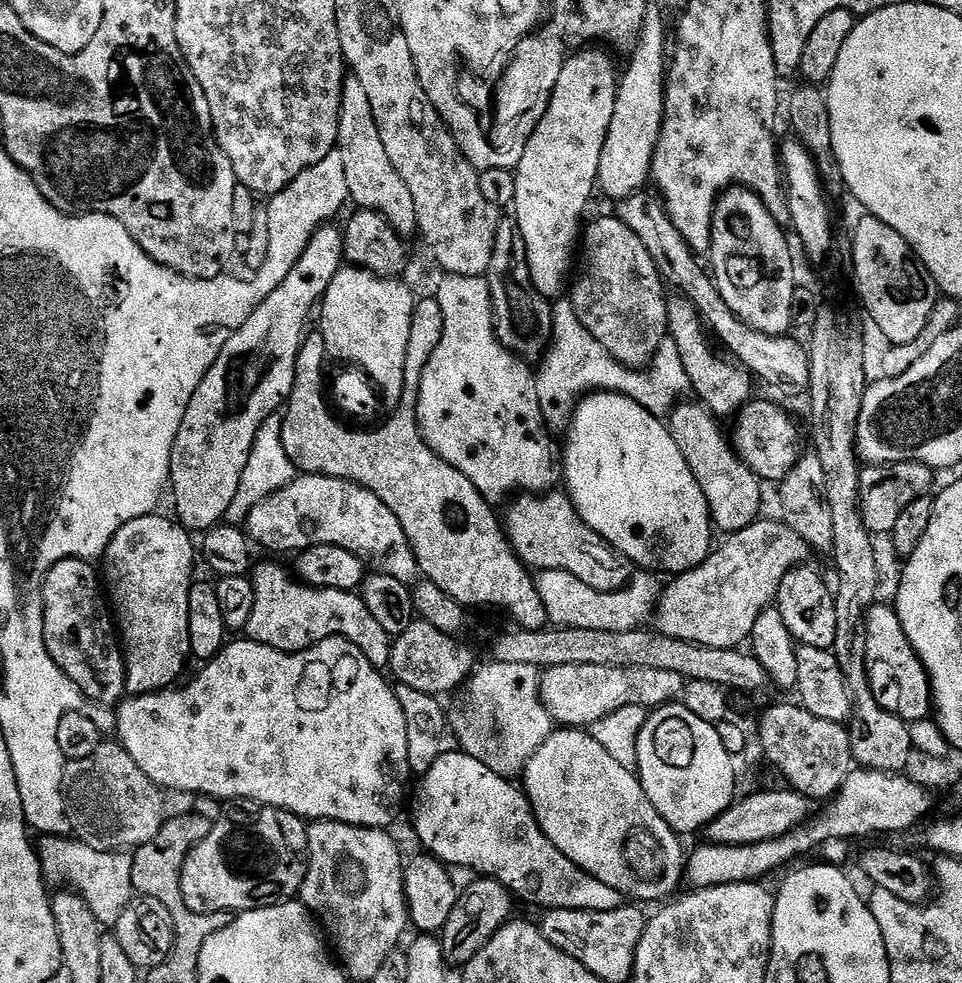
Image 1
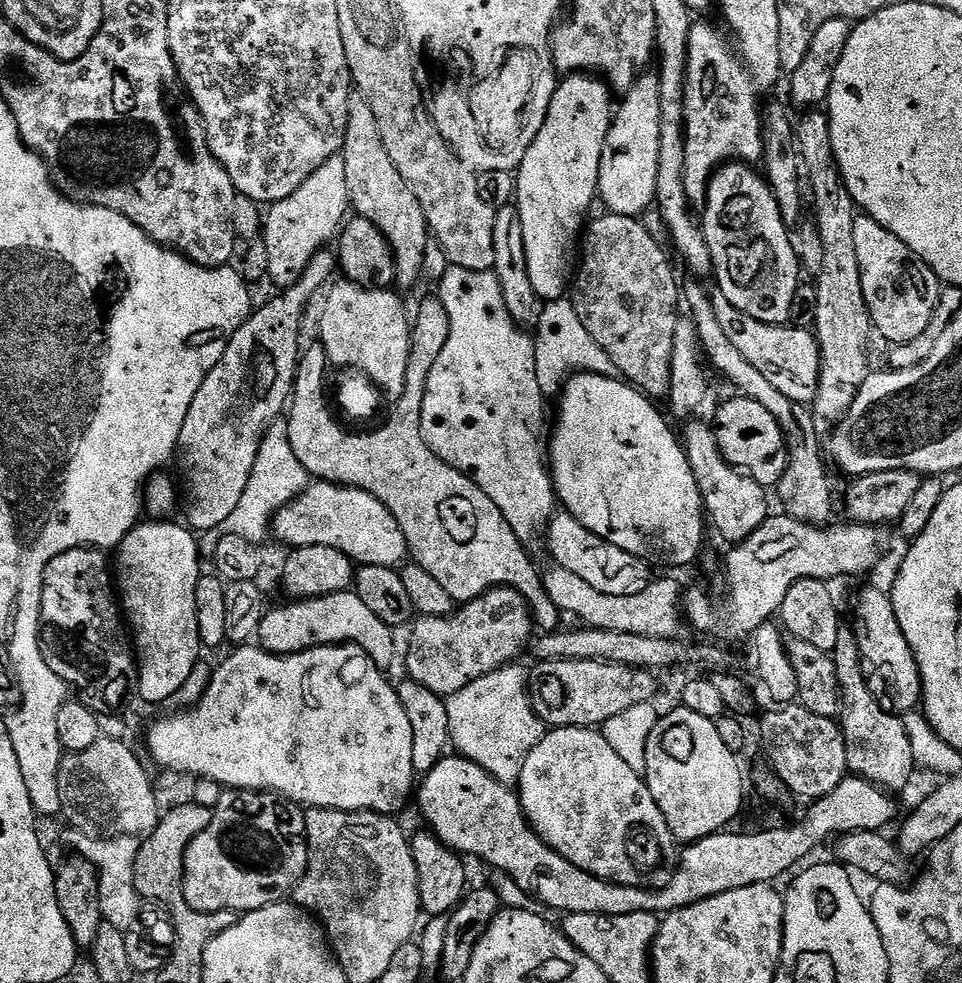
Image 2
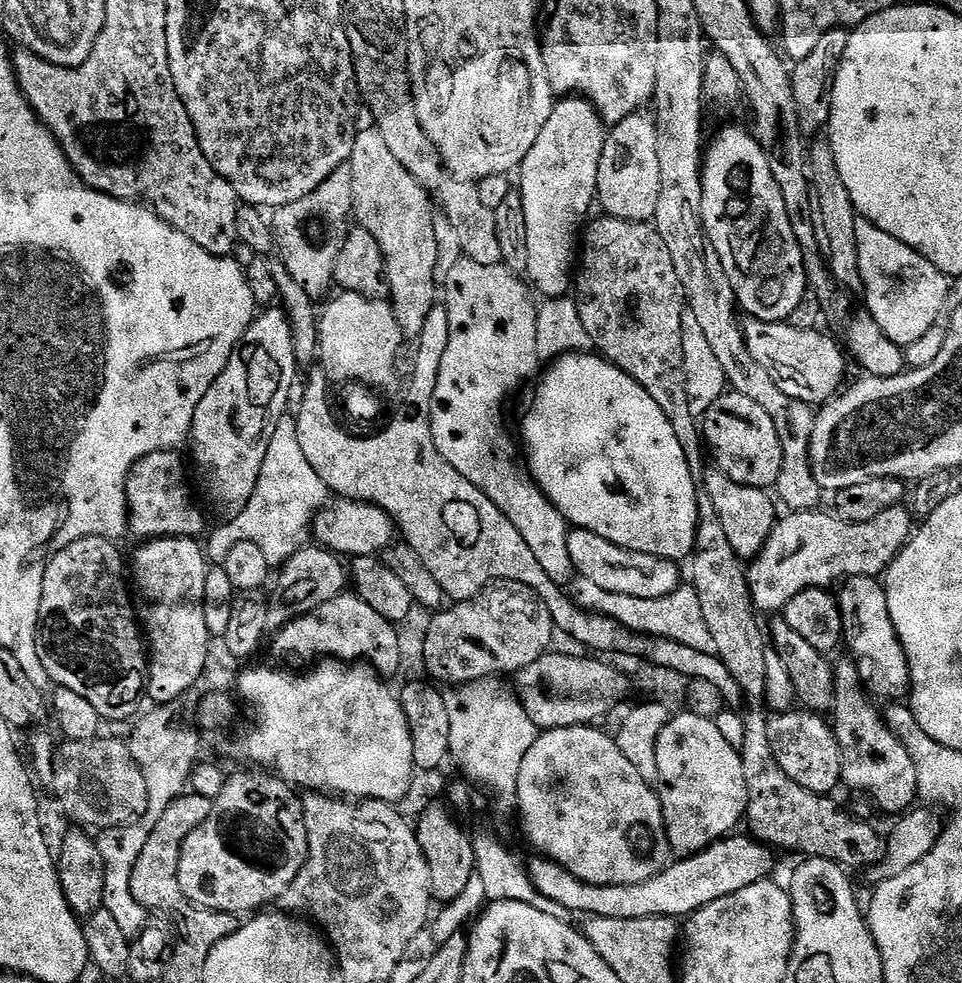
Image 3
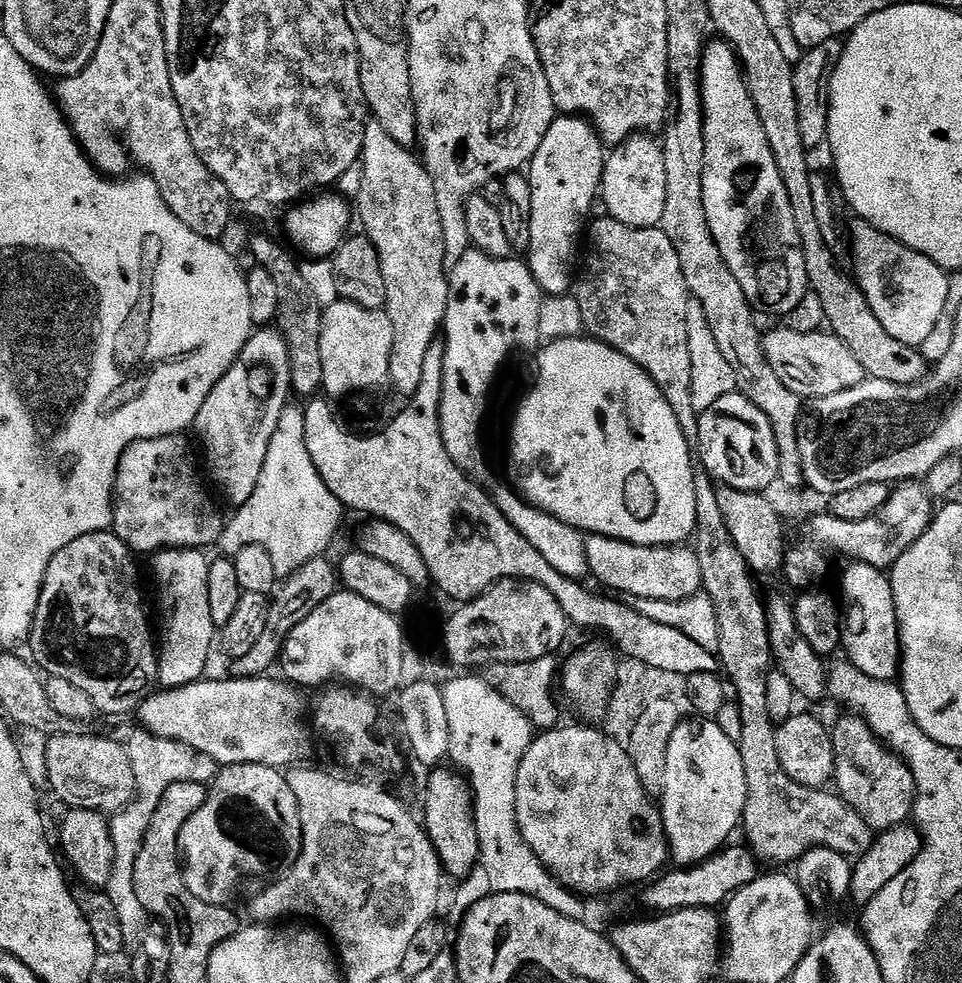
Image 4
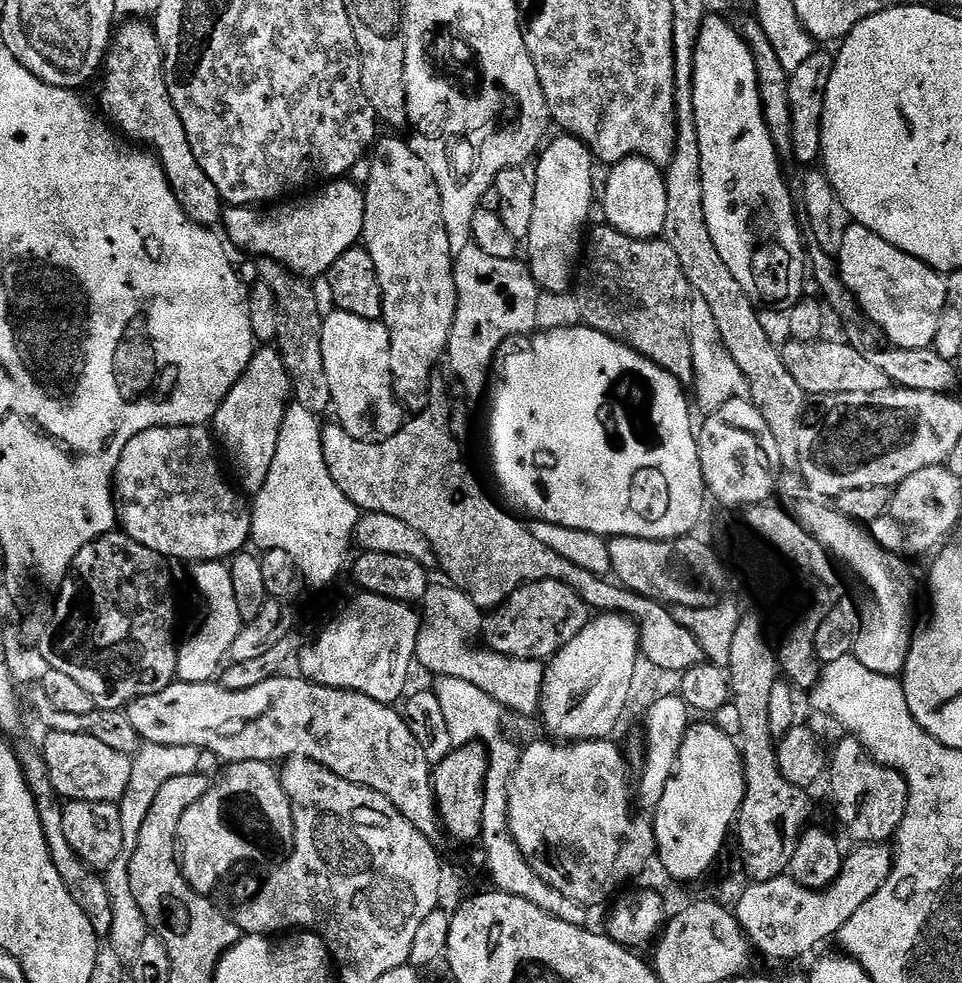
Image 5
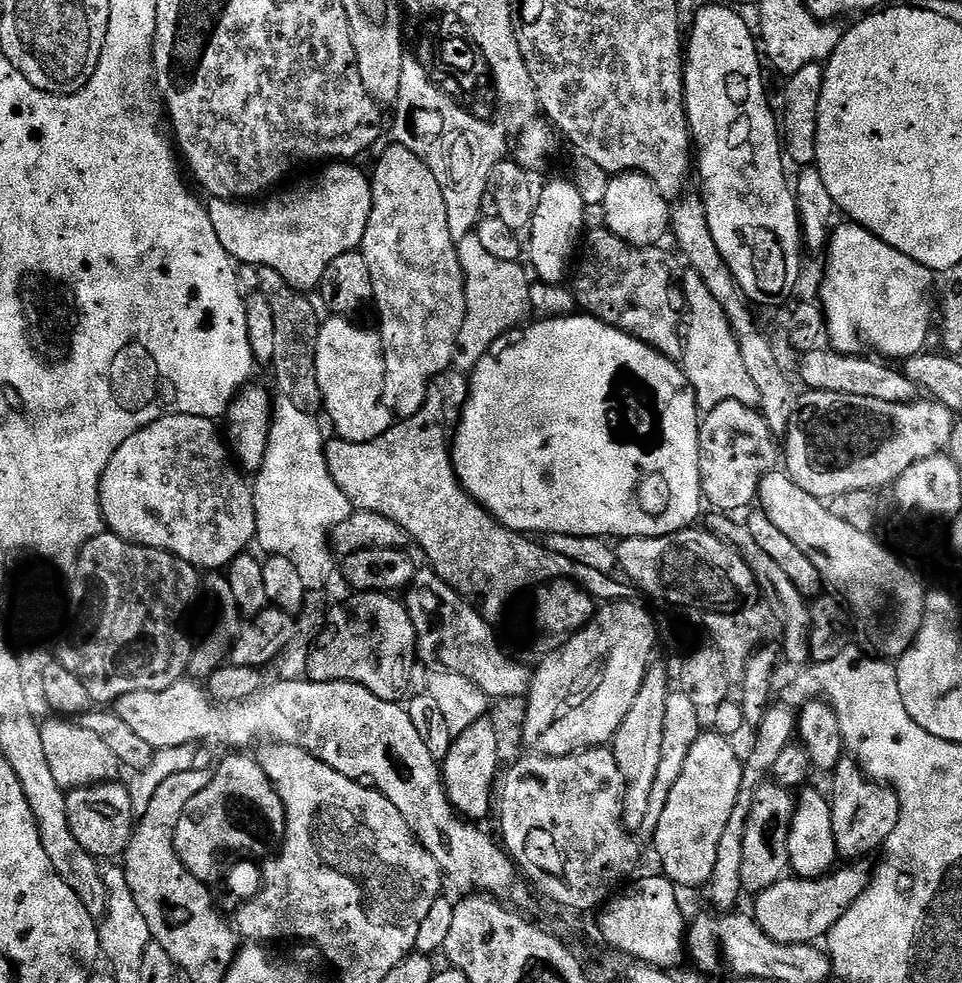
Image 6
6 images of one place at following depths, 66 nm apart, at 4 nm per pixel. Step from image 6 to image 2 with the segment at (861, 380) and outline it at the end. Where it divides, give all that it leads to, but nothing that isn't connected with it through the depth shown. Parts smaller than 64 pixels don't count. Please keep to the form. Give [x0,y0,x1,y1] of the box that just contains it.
[711,290,820,405]

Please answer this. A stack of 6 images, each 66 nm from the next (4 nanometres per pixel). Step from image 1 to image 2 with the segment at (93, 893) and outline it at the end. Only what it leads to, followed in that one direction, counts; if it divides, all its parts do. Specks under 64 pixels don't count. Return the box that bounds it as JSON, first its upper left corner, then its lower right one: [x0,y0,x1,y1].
[68,830,142,933]

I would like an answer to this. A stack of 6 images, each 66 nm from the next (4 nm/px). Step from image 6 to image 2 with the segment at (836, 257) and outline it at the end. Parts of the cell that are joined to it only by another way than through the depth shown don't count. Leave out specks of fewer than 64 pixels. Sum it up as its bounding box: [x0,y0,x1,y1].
[854,214,942,346]

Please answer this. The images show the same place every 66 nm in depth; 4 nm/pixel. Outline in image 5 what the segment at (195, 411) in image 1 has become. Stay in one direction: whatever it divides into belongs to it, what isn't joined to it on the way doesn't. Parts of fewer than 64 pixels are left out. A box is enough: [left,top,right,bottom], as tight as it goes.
[214,346,289,494]

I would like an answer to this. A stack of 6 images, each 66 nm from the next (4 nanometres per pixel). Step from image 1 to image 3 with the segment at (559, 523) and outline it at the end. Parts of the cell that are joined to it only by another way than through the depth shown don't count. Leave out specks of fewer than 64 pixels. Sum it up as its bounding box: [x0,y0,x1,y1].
[568,528,682,598]

